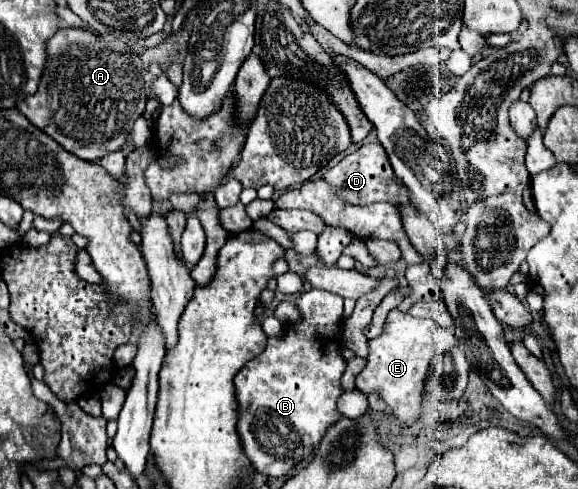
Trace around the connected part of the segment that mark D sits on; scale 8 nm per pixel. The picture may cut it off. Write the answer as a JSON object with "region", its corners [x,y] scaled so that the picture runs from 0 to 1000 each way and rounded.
{"region":[[[628,294],[618,311],[600,315],[583,339],[576,339],[559,368],[573,376],[576,393],[604,417],[628,421],[628,417],[645,417],[645,413],[673,413],[683,421],[701,421],[708,417],[708,397],[704,384],[697,384],[694,368],[683,360],[670,311],[659,303],[659,294]]]}

